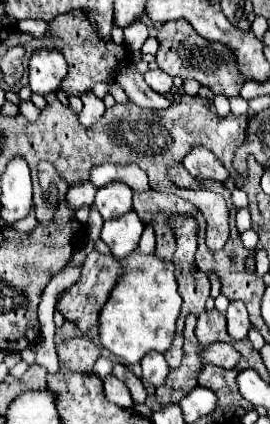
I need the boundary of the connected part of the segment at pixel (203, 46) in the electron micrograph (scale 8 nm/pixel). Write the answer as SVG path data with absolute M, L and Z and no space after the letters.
M169 21L157 33L159 51L157 51L157 65L171 77L191 77L197 79L203 87L209 87L215 95L235 97L241 93L241 87L247 79L239 73L235 59L231 57L231 49L227 45L219 45L199 37L185 21Z

